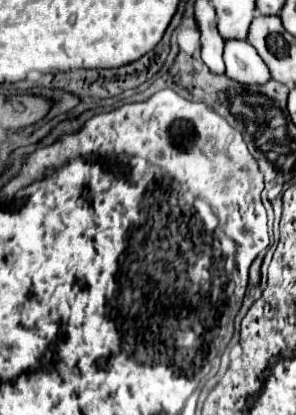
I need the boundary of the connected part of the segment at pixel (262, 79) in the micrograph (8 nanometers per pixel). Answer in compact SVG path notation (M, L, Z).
M228 39L224 45L226 75L240 83L266 83L270 79L268 67L256 49L244 39Z

